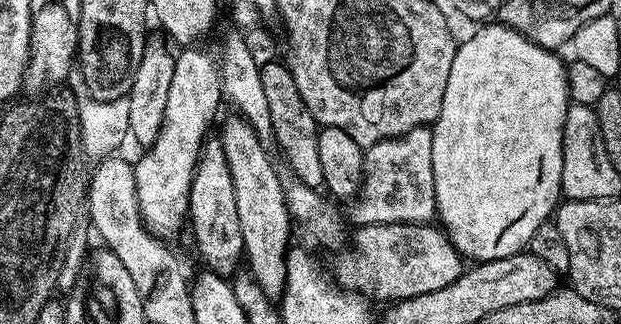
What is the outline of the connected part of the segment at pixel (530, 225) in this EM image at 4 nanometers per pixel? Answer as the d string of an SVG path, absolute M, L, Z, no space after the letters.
M485 23L477 29L469 38L464 42L463 40L457 46L457 53L453 56L451 69L447 75L447 83L443 91L443 101L441 103L441 110L437 116L437 120L433 122L431 128L433 131L433 146L431 147L431 159L433 160L433 174L435 175L435 199L437 200L437 217L440 224L443 226L446 233L449 234L449 241L455 248L461 252L462 258L468 259L473 263L480 263L482 261L494 261L495 259L507 259L511 255L522 252L528 246L529 240L535 233L536 229L541 224L548 222L554 216L555 210L562 200L563 194L561 191L561 180L563 179L563 123L567 119L567 111L571 104L568 87L568 75L566 73L566 62L561 62L557 58L558 54L551 49L545 49L542 45L536 45L529 38L523 36L517 29L511 29L504 23L496 23L497 25L489 25L493 23Z

